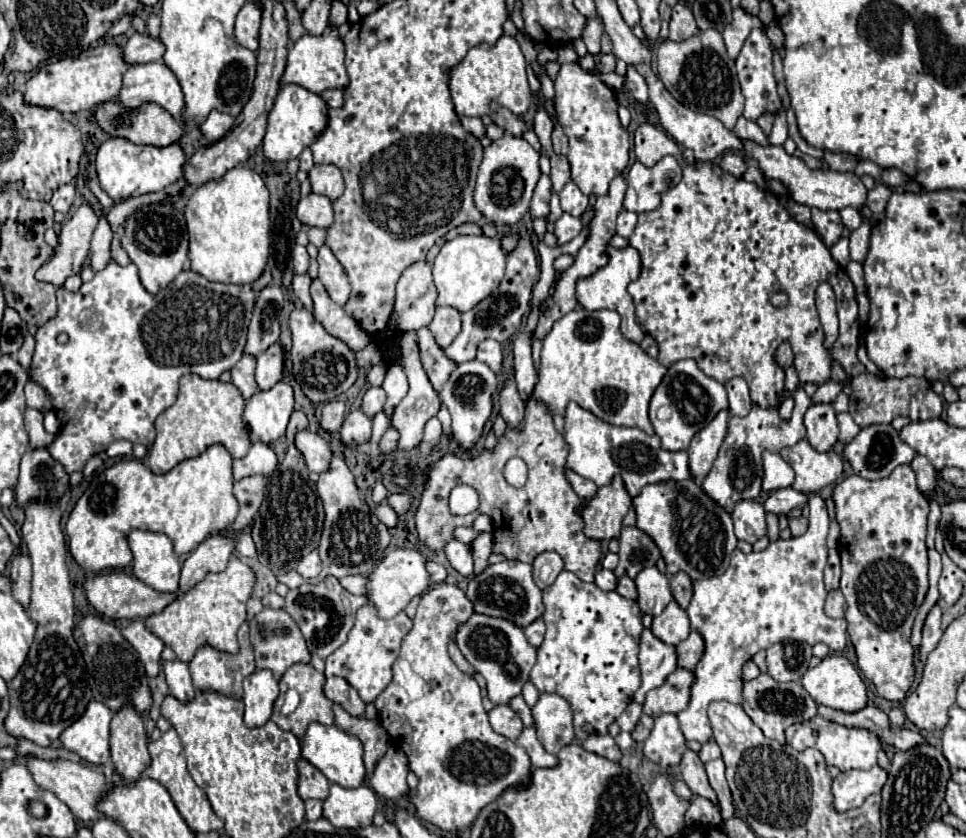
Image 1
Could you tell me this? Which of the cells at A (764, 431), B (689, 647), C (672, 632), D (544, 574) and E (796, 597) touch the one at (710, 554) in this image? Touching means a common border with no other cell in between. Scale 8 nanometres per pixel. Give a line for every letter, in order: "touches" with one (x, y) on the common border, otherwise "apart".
A: touches (712, 498)
B: apart
C: apart
D: apart
E: touches (718, 574)

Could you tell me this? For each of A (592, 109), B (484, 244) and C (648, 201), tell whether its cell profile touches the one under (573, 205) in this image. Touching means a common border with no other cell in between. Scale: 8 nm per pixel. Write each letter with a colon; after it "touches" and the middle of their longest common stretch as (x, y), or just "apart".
A: touches (579, 187)
B: apart
C: apart

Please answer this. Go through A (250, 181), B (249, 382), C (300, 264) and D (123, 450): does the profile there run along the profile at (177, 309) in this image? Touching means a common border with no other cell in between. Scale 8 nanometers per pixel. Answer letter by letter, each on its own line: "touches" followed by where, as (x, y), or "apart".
A: touches (215, 281)
B: touches (237, 362)
C: apart
D: touches (118, 439)

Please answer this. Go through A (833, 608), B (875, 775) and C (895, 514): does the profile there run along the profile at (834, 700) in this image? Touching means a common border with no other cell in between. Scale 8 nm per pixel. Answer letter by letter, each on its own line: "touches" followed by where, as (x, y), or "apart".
A: apart
B: apart
C: touches (860, 673)

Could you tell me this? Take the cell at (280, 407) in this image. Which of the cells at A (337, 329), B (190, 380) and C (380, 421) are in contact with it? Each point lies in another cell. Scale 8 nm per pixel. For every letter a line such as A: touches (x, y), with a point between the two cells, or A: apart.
A: apart
B: touches (245, 424)
C: apart

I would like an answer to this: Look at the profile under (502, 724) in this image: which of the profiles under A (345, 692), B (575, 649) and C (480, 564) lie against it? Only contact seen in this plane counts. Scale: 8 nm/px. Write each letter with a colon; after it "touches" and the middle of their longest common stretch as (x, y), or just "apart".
A: apart
B: apart
C: apart

